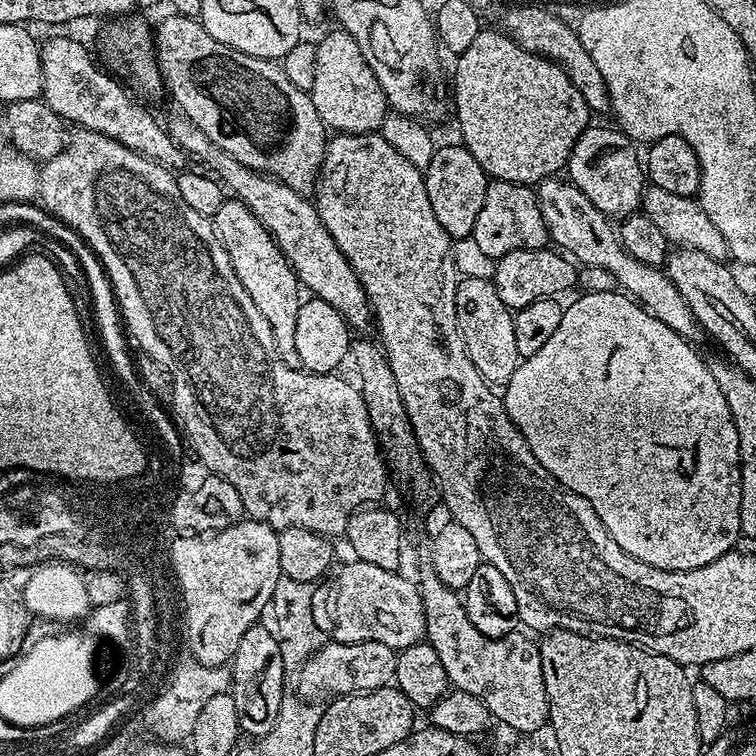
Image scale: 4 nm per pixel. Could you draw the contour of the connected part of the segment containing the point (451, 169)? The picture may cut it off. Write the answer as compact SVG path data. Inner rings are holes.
M463 143L444 144L435 149L430 158L430 166L423 169L426 182L426 195L430 198L430 207L438 217L442 230L453 241L467 240L478 222L478 213L482 211L482 202L486 202L486 190L490 183L488 173L478 166L478 161Z

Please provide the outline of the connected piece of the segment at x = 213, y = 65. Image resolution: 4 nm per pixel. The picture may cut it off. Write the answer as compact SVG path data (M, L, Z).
M169 14L157 26L154 47L166 92L168 88L173 102L184 111L181 112L183 119L192 121L192 127L202 130L202 134L206 134L214 146L230 154L230 158L242 162L242 166L272 176L295 192L307 193L315 185L324 161L326 129L318 118L318 110L314 110L311 95L298 90L298 86L286 78L283 67L277 61L242 54L210 38L199 19L175 14Z

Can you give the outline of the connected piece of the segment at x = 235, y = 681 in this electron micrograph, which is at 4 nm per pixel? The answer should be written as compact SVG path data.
M264 622L250 626L250 630L242 634L242 642L238 642L238 650L230 661L230 691L245 737L259 738L274 730L274 722L278 722L278 714L286 699L284 671L284 650L275 631L269 625L267 628Z

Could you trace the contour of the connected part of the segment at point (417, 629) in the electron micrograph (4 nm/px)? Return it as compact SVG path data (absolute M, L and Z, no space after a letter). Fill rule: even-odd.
M353 559L351 563L342 565L336 576L336 625L332 632L330 628L331 639L337 644L382 642L397 650L421 643L426 636L426 614L417 581L407 580L400 572L370 566L370 562Z

